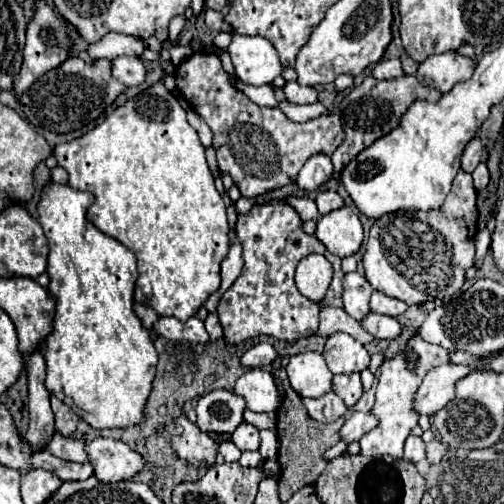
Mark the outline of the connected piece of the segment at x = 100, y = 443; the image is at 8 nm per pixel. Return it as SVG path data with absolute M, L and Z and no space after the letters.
M97 437L85 443L85 453L95 471L95 477L105 483L131 479L137 471L143 469L141 455L123 441Z

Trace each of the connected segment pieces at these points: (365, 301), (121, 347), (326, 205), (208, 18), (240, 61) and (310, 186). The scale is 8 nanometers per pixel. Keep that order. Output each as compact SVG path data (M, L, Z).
M353 271L347 273L343 279L343 301L345 301L345 311L353 317L353 319L361 319L363 315L367 315L369 311L369 297L373 293L373 287L369 285L369 281Z
M55 185L43 189L39 201L39 223L49 241L47 273L51 277L49 293L57 299L53 331L45 341L43 355L47 365L47 391L59 401L83 411L83 421L95 429L135 427L145 421L145 405L151 395L157 351L151 333L133 311L133 287L137 279L137 259L117 239L101 233L85 219L93 195L75 191L69 185Z
M321 191L321 193L317 193L315 203L317 203L319 215L325 215L329 211L335 211L335 209L343 207L343 199L341 199L341 195L337 191Z
M213 9L205 11L205 25L213 31L229 31L227 23L223 21L223 15L219 11L213 11Z
M233 35L227 51L235 65L235 75L247 85L271 83L283 69L275 47L263 37Z
M317 153L311 159L307 159L307 163L303 165L303 169L297 175L297 185L303 191L315 191L319 189L329 177L333 175L333 165L329 155Z

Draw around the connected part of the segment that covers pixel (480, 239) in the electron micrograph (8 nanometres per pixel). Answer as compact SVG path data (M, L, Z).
M481 229L475 237L475 269L481 269L485 255L489 253L489 245L491 245L491 233L489 229Z

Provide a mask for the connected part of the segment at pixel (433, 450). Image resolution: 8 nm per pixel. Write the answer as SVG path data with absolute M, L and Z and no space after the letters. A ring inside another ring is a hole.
M433 439L431 443L427 443L427 461L429 463L439 463L441 457L445 455L445 451L447 451L447 445L439 439Z

